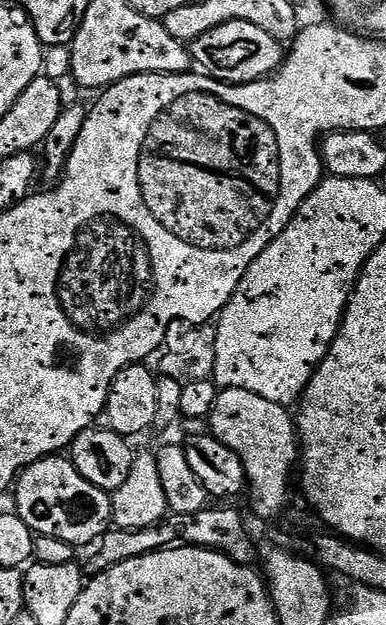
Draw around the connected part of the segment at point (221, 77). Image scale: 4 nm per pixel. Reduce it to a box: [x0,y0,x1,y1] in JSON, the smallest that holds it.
[187,21,286,83]

